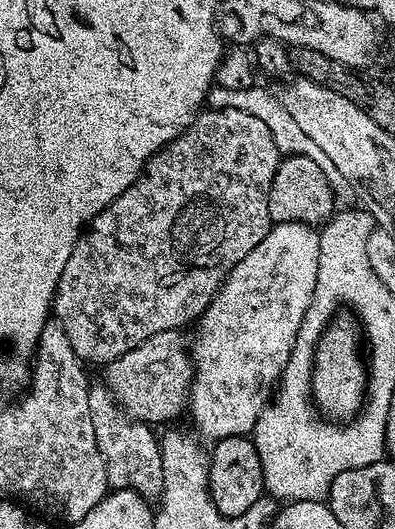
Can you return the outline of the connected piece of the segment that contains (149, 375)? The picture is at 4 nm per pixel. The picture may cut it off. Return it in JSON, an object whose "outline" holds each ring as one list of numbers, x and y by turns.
{"outline":[[179,330,153,334,153,338,141,342,141,346,133,346,121,358,113,358,102,369,102,379,112,396,127,409,127,415,158,426,173,419,182,408,184,411,191,376,183,335]]}

